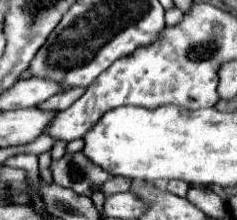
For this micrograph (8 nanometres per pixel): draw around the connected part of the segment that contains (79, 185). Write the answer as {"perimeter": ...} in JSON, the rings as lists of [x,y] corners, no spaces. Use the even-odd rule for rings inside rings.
{"perimeter":[[[83,151],[67,153],[63,159],[51,161],[49,169],[57,185],[73,189],[79,195],[91,195],[91,185],[93,185],[93,193],[101,191],[105,195],[129,191],[131,185],[127,177],[115,177],[103,171],[99,165],[87,159]]]}

